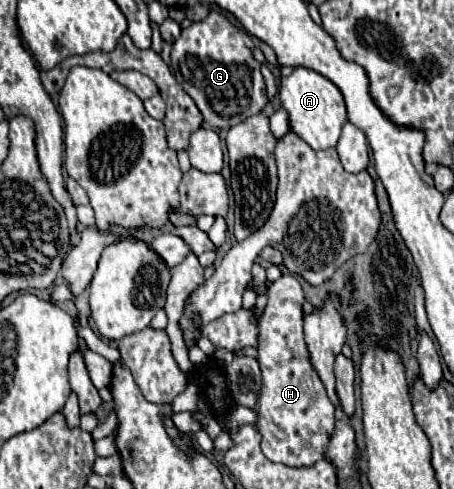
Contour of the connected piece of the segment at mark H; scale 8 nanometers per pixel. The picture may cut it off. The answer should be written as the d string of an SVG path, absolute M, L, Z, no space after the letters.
M286 273L270 285L268 305L260 319L258 363L262 369L262 393L256 421L262 433L262 451L270 461L292 467L312 465L326 457L326 443L334 431L334 405L310 365L302 333L304 293L296 275Z

